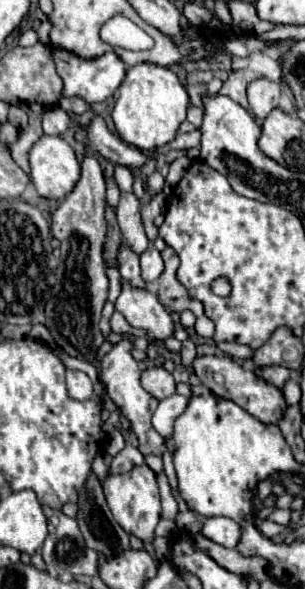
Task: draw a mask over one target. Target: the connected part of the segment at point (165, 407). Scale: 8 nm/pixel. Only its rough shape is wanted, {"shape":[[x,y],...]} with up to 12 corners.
{"shape":[[173,394],[159,402],[153,428],[169,440],[187,398]]}

